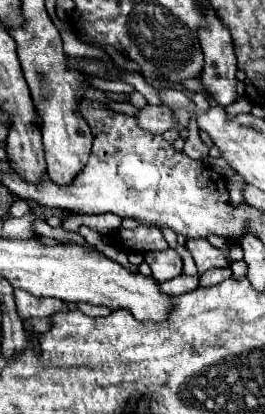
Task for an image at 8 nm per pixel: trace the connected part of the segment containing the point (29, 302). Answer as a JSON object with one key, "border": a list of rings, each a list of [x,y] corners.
{"border":[[[16,289],[16,307],[22,319],[50,317],[52,313],[68,311],[64,301],[58,301],[54,297],[34,297],[32,293],[26,293],[22,289]]]}

